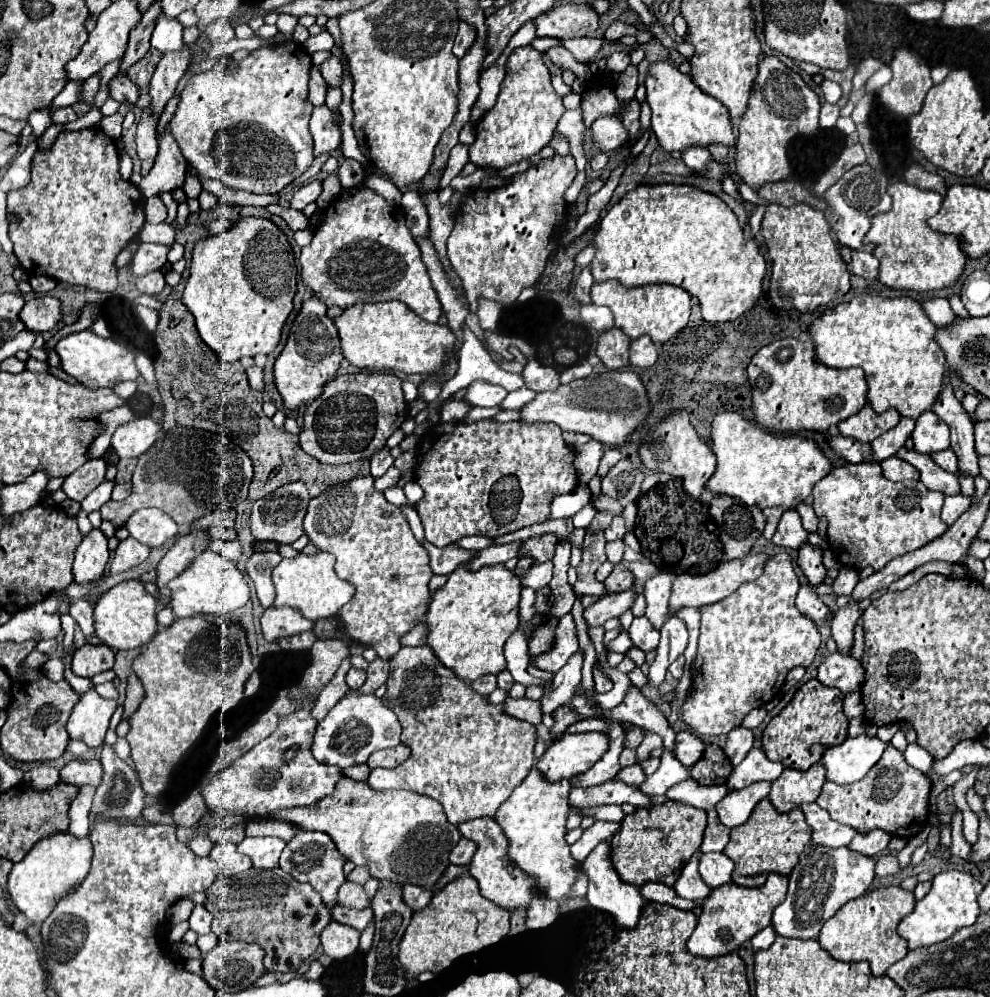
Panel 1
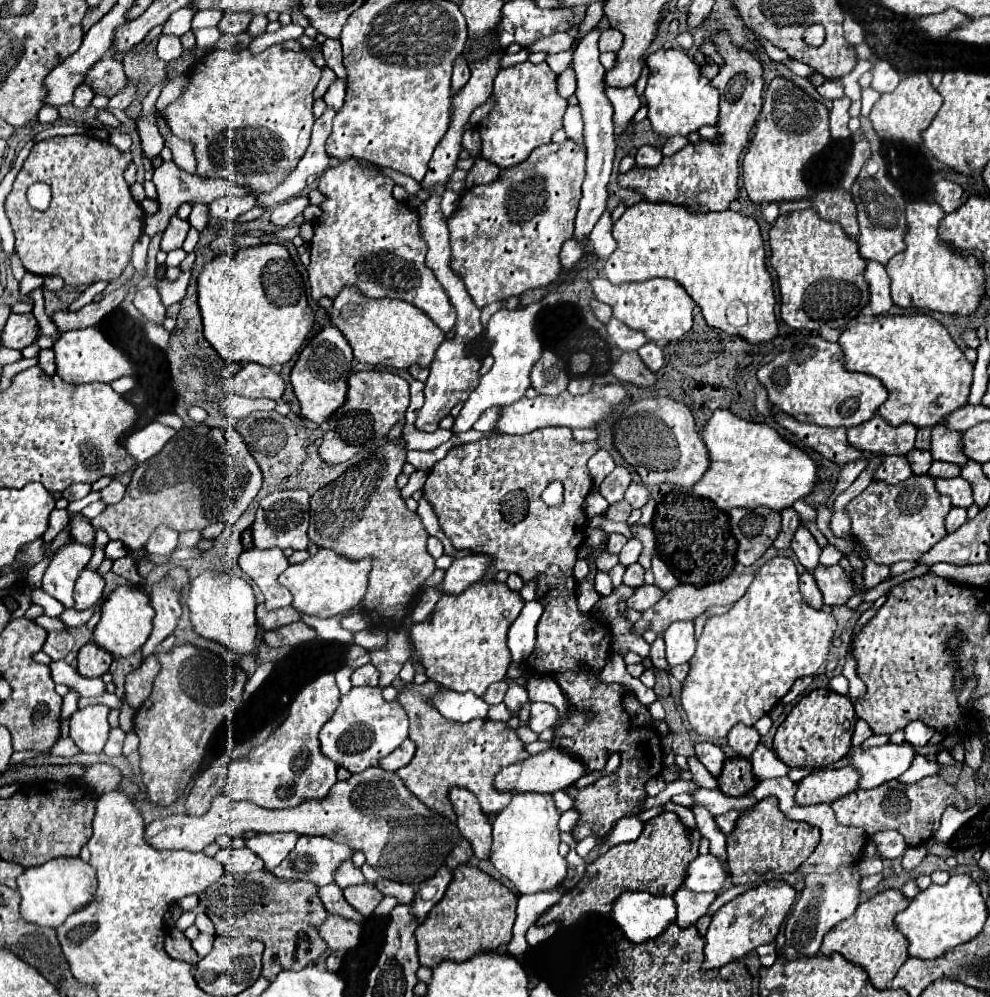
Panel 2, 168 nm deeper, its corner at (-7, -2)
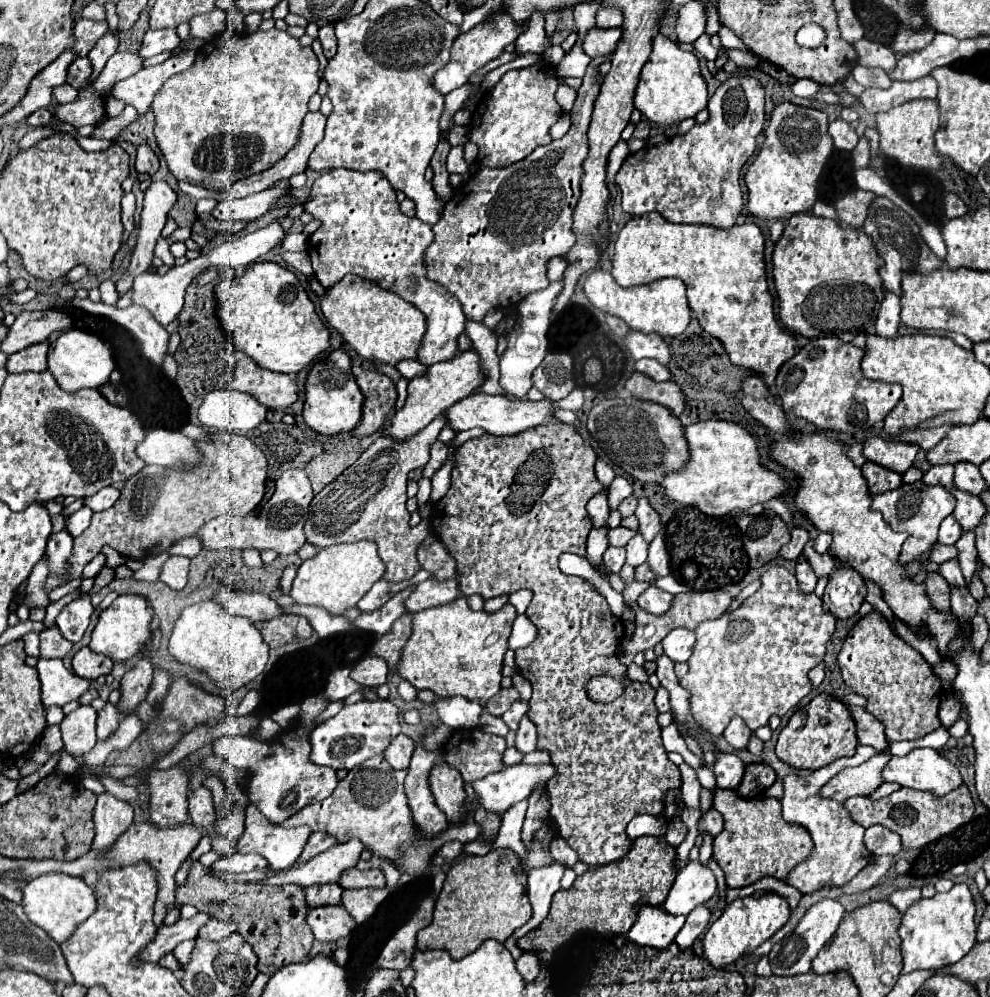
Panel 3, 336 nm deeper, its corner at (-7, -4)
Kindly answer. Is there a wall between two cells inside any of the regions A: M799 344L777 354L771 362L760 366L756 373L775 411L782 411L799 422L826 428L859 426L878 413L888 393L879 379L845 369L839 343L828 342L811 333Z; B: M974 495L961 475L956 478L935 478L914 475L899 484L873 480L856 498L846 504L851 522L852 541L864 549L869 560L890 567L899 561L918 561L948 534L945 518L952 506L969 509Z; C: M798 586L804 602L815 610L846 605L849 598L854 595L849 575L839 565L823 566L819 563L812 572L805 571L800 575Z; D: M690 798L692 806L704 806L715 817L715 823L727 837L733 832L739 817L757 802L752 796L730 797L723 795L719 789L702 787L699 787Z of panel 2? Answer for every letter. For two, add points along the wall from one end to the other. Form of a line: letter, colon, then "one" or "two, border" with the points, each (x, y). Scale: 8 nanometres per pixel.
A: one
B: two, border (934, 479), (934, 487), (940, 493), (945, 494), (950, 499), (952, 505)
C: two, border (812, 572), (819, 590), (826, 607)
D: two, border (745, 809), (728, 809), (715, 817)

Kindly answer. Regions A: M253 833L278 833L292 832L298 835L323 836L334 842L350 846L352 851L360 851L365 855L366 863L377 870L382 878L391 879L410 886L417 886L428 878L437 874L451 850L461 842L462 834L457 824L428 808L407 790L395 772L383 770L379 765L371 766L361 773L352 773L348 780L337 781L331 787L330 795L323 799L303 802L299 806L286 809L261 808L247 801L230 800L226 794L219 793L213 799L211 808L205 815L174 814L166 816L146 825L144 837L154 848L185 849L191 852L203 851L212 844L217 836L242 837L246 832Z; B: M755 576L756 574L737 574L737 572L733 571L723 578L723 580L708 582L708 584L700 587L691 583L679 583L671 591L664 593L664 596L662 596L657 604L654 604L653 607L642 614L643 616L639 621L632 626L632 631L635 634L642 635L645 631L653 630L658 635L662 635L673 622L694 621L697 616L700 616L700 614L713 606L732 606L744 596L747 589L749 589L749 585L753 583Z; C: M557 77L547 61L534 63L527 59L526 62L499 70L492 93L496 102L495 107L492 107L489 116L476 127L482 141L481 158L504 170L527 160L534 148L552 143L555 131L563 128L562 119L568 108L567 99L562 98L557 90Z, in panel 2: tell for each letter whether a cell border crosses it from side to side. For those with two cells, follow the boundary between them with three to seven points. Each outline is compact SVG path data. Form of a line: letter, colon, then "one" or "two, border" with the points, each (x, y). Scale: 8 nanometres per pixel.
A: one
B: one
C: one

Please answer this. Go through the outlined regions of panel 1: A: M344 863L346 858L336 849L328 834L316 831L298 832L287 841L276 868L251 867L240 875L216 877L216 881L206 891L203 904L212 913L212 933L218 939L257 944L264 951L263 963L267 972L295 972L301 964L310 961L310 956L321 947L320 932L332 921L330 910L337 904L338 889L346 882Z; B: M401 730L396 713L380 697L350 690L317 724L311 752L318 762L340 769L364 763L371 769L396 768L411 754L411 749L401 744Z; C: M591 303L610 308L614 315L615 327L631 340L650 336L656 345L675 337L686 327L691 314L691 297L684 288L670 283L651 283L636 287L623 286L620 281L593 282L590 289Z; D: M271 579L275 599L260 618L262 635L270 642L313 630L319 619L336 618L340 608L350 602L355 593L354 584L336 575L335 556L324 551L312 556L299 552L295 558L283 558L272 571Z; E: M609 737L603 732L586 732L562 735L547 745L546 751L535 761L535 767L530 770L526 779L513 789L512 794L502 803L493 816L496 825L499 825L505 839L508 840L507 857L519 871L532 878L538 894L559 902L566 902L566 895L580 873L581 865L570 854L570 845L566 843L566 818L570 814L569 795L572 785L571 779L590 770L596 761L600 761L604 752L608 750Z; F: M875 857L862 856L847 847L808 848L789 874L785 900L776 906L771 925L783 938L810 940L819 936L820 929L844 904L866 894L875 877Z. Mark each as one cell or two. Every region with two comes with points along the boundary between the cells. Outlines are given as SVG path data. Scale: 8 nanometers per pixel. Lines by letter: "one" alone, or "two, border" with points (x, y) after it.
A: two, border (277, 866), (281, 867), (295, 879), (308, 883), (330, 909)
B: two, border (400, 744), (374, 751), (367, 758), (366, 762)
C: one
D: two, border (273, 605), (288, 605), (308, 619), (315, 621)
E: two, border (535, 766), (537, 771), (548, 782), (565, 778), (570, 779)
F: one

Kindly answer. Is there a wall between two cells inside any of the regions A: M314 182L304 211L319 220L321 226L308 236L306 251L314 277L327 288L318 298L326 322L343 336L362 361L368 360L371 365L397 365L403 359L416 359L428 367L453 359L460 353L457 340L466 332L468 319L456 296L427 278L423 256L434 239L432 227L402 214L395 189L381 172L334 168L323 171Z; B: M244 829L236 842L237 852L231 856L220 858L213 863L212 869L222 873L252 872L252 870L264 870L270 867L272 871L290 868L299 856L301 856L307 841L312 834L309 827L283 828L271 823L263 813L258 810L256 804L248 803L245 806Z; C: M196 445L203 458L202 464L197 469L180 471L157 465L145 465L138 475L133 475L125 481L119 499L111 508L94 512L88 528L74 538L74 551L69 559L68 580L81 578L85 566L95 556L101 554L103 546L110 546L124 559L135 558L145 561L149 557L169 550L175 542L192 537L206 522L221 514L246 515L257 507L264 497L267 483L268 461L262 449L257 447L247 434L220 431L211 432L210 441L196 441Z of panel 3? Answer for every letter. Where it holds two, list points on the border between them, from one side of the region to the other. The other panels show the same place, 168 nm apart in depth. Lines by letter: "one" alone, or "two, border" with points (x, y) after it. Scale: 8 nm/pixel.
A: two, border (328, 289), (343, 275), (352, 273), (412, 303), (425, 318), (425, 331), (416, 359)
B: two, border (237, 852), (258, 853), (266, 860), (269, 866)
C: one

